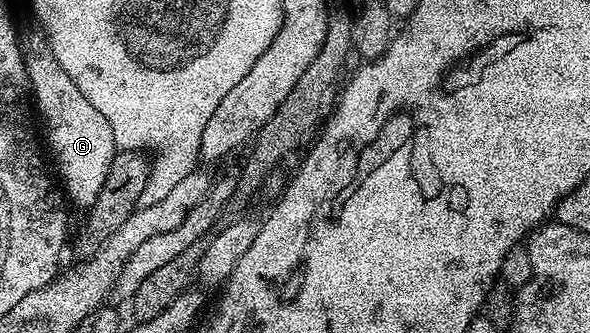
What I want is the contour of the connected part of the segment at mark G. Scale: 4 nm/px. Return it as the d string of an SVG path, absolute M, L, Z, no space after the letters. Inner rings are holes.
M37 33L30 34L27 38L25 35L24 38L26 74L30 78L32 102L41 125L42 122L46 125L44 142L56 174L58 169L57 177L65 197L71 203L74 201L76 205L88 208L96 200L96 196L100 196L100 188L104 188L108 168L116 153L112 128L108 120L104 120L104 116L100 116L100 112L92 108L92 100L84 96L84 92L76 88L76 84L72 84L66 69L60 68L58 56L52 52L45 33Z

